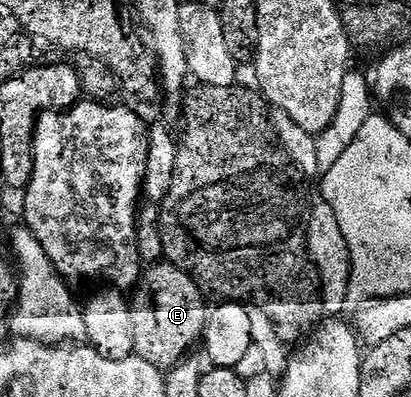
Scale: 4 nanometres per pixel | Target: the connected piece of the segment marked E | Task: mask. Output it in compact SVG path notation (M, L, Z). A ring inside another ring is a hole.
M152 264L143 271L142 281L131 299L135 357L167 372L189 357L192 345L204 337L210 309L206 295L186 272L169 264ZM137 293L137 294L136 294Z

